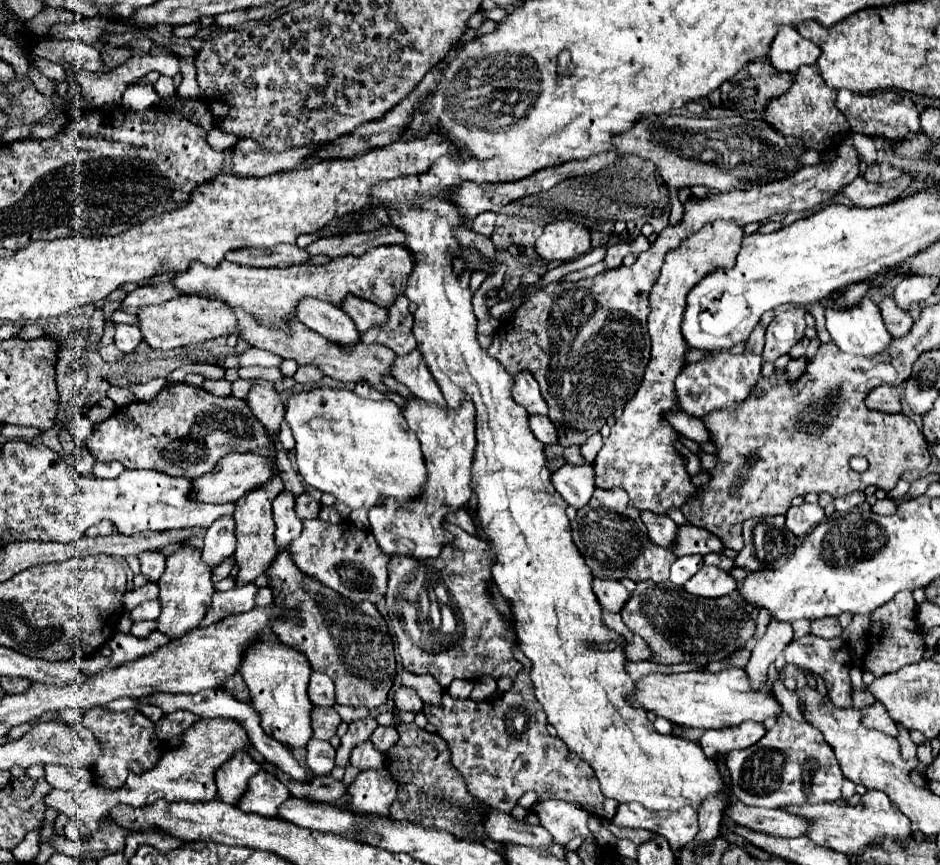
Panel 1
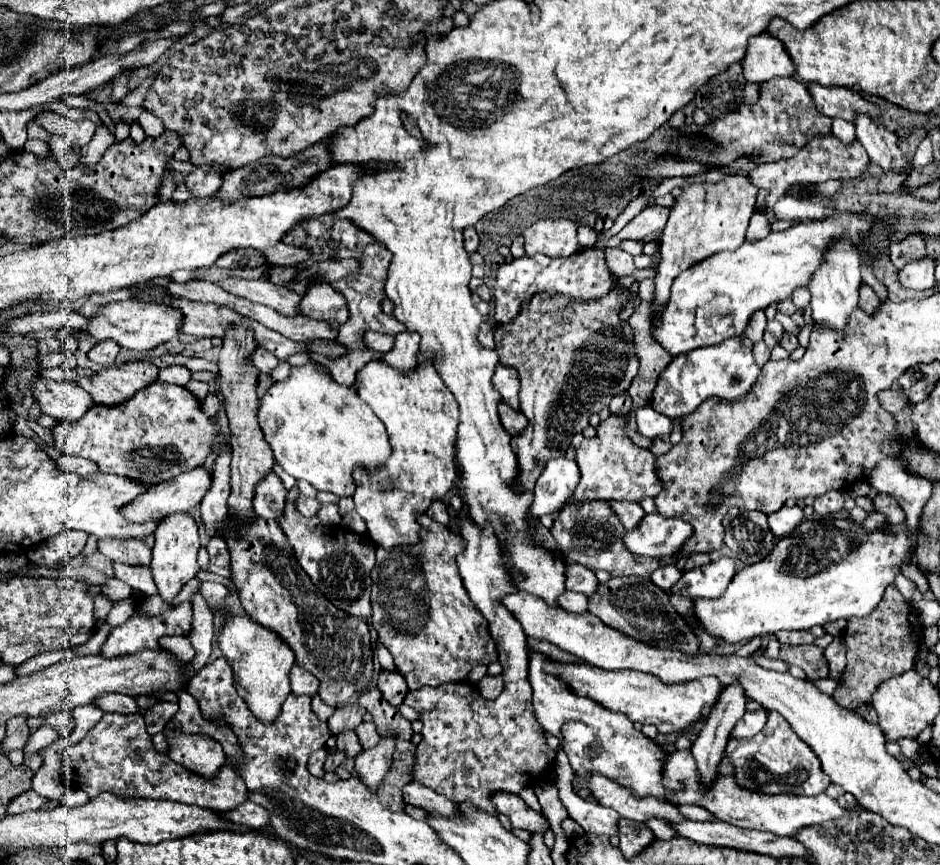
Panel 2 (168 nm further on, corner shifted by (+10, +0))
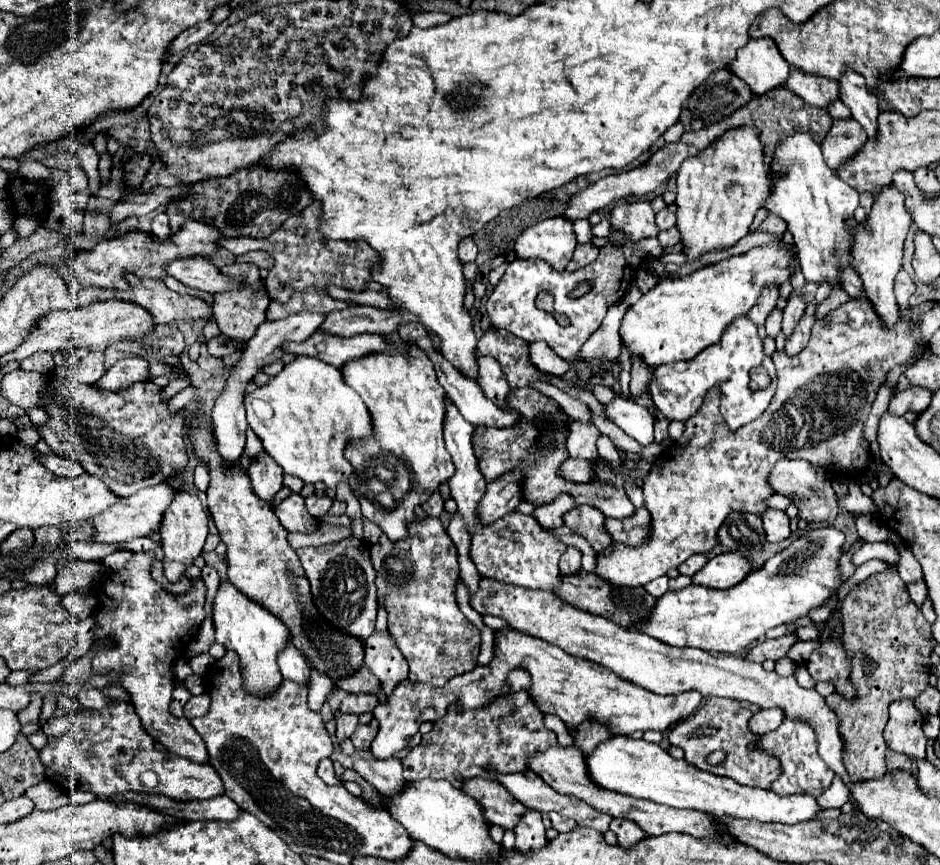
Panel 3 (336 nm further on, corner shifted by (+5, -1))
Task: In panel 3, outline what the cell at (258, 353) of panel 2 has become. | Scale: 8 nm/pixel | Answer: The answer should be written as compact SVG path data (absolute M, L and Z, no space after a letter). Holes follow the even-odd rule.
M299 312L295 316L287 316L283 320L273 320L273 322L265 322L257 334L247 342L247 346L243 348L241 358L237 360L237 364L231 368L231 374L225 382L225 388L221 392L221 396L217 398L215 406L213 406L213 430L215 430L215 440L217 440L217 452L223 460L223 464L227 466L235 466L239 464L239 456L245 448L245 430L247 430L247 418L245 418L245 388L247 384L267 366L267 358L275 352L275 348L281 348L285 342L303 342L315 332L315 328L323 322L323 316L315 314L315 312Z

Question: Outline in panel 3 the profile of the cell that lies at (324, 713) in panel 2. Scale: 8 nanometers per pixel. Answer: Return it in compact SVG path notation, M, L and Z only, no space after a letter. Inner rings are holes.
M311 672L311 682L309 682L309 708L319 712L323 702L327 700L331 692L331 682L325 676L319 676L317 672Z

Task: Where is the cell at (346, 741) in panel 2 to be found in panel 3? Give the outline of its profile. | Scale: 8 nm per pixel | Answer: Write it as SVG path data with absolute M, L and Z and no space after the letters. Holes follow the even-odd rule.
M339 712L335 714L335 718L337 718L337 740L343 742L345 738L349 738L355 732L359 720L357 720L357 716L343 716Z

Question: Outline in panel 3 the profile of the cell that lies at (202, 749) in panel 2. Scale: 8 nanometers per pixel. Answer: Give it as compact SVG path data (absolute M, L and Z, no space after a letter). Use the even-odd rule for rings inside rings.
M139 552L133 556L133 560L123 572L105 572L103 580L93 588L101 604L101 616L97 616L99 628L95 636L107 636L115 644L115 648L99 648L93 660L93 670L101 672L107 668L115 668L117 672L123 672L123 688L131 694L135 710L143 720L143 728L171 754L199 764L207 764L209 752L203 744L203 738L195 732L189 720L175 718L169 711L171 692L175 688L175 676L169 664L179 658L179 652L173 646L187 648L191 634L199 630L205 618L205 586L203 580L197 578L193 580L193 590L189 590L187 594L167 594L149 576L153 558L153 552Z

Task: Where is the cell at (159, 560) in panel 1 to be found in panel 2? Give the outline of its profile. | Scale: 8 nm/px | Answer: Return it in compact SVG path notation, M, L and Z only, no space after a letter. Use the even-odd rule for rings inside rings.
M98 539L98 553L126 565L150 565L152 549L142 539Z

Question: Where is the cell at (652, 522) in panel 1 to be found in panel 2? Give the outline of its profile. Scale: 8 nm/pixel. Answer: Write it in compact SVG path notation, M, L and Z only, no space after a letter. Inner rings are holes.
M618 501L618 503L610 503L610 505L612 505L614 513L618 515L620 523L626 529L634 529L640 523L640 519L644 517L644 509L638 503L622 503L622 501Z

